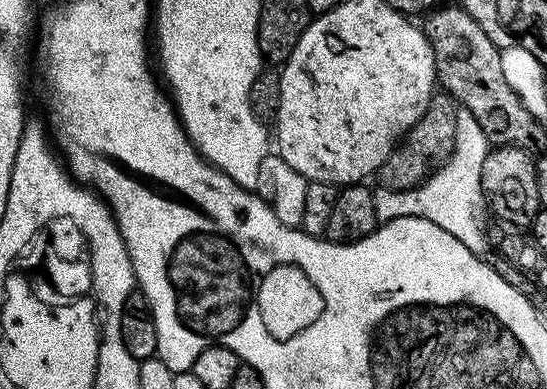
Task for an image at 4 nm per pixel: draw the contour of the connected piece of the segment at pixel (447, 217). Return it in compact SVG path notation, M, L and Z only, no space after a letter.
M467 111L457 118L457 132L454 134L454 148L444 167L433 172L424 183L405 192L378 191L375 195L375 210L378 221L384 222L418 216L443 226L447 234L455 234L467 250L481 254L485 248L485 232L481 229L481 210L483 199L480 188L480 167L491 149L488 138L483 134L479 122Z

